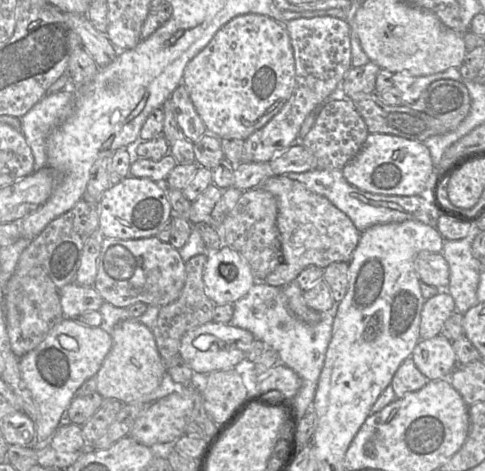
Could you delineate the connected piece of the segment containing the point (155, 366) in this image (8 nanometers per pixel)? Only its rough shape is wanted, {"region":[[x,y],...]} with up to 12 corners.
{"region":[[139,319],[108,332],[97,392],[123,404],[157,389],[166,373]]}

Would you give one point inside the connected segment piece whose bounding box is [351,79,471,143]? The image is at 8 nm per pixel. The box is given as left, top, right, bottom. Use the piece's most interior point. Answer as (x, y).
(440, 109)

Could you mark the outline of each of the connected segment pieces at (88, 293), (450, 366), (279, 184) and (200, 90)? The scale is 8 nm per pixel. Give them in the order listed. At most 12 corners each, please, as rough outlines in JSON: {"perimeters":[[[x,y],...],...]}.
{"perimeters":[[[93,286],[60,289],[65,318],[98,311],[104,300]],[[420,339],[411,357],[428,380],[448,379],[458,366],[452,341]],[[286,175],[278,206],[281,258],[264,283],[349,263],[361,237],[326,197]],[[236,16],[182,84],[208,133],[245,140],[296,83],[285,23]]]}

